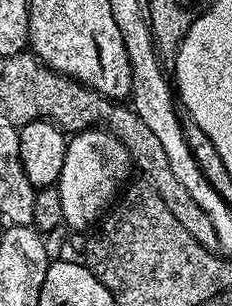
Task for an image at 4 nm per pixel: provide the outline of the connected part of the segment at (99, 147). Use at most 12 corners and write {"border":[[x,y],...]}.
{"border":[[109,130],[66,143],[60,192],[71,231],[95,227],[131,173]]}

